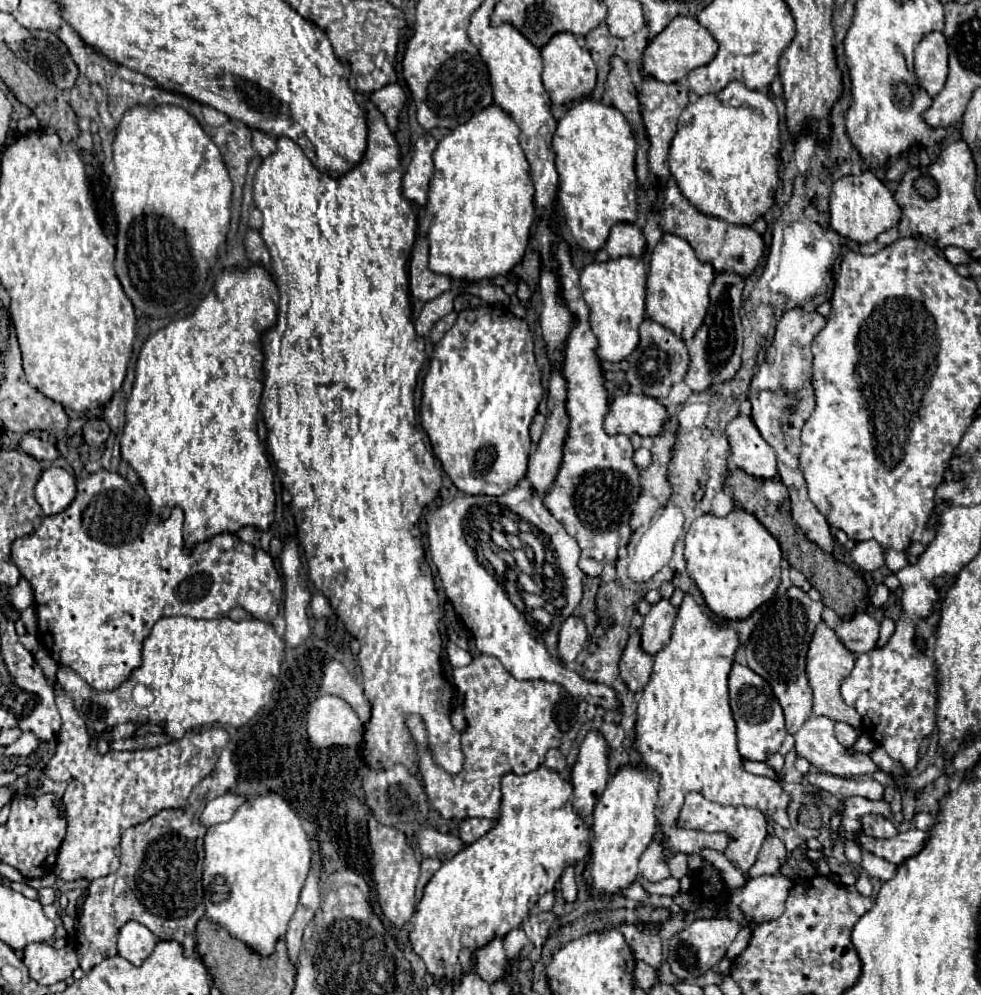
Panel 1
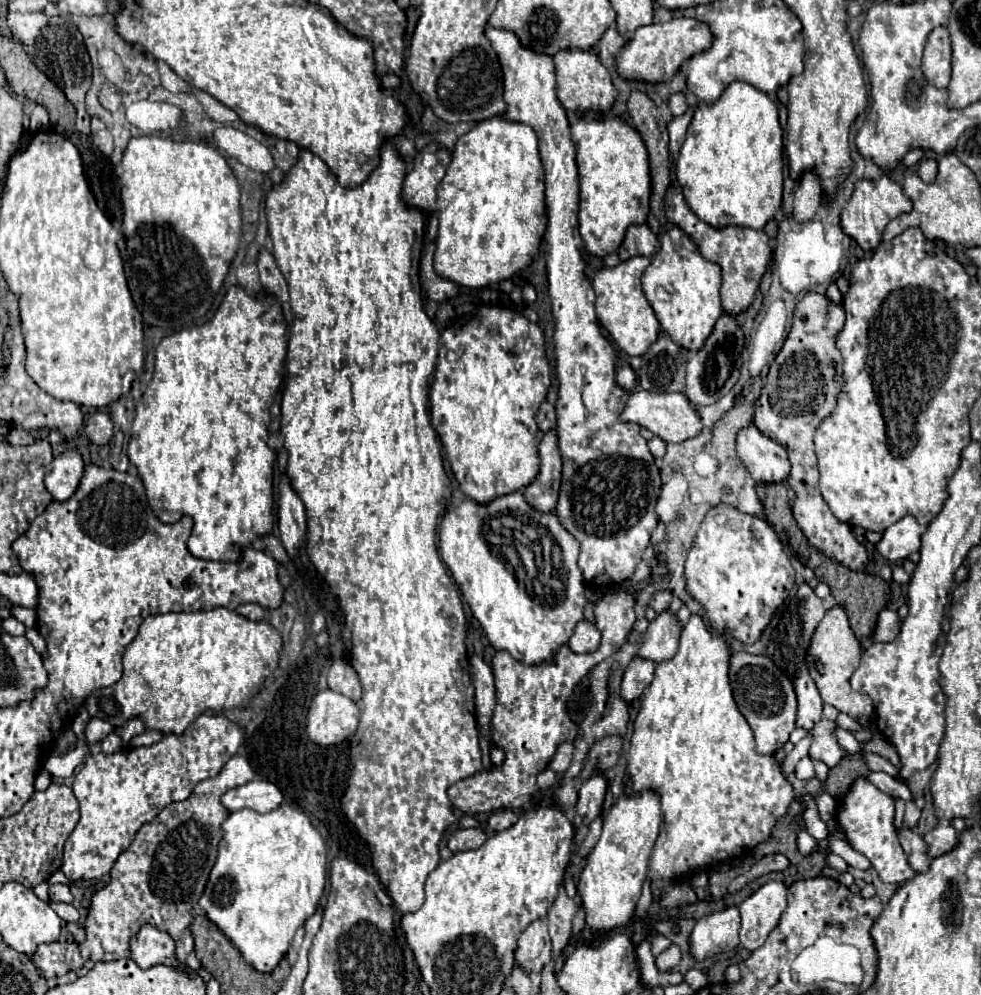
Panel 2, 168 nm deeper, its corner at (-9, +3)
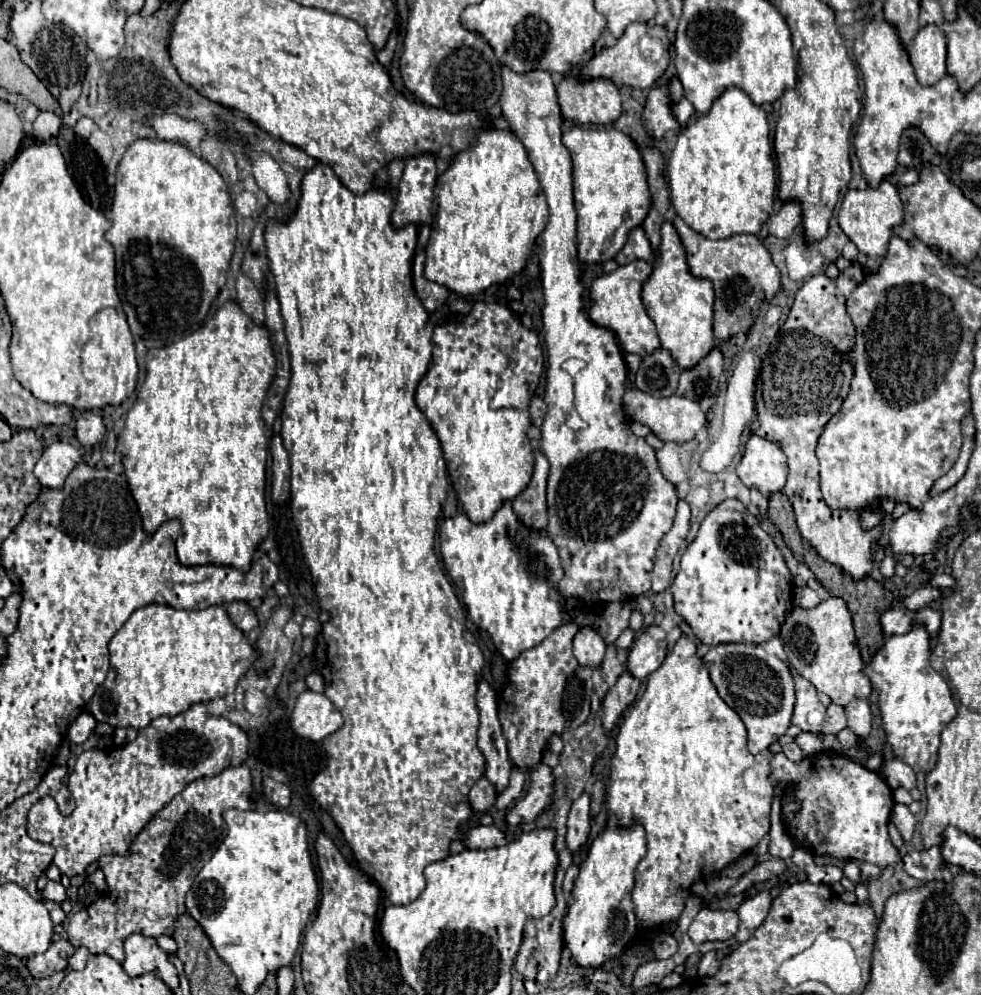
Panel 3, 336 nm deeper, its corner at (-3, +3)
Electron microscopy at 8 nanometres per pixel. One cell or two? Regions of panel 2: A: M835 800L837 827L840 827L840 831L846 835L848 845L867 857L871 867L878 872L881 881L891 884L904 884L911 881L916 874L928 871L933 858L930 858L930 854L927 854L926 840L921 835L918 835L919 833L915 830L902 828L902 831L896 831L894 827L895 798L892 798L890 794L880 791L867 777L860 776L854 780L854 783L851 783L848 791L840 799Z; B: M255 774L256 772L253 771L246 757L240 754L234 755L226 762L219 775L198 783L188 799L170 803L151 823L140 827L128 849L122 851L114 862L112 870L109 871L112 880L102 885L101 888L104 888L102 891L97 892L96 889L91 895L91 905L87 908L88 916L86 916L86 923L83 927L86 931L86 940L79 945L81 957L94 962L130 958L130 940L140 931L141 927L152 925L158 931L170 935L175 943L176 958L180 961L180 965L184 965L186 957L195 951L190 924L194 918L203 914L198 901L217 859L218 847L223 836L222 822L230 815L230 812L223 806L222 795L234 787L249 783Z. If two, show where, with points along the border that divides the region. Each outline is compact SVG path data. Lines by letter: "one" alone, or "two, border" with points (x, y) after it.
A: two, border (898, 832), (898, 842), (907, 862), (917, 873)
B: one

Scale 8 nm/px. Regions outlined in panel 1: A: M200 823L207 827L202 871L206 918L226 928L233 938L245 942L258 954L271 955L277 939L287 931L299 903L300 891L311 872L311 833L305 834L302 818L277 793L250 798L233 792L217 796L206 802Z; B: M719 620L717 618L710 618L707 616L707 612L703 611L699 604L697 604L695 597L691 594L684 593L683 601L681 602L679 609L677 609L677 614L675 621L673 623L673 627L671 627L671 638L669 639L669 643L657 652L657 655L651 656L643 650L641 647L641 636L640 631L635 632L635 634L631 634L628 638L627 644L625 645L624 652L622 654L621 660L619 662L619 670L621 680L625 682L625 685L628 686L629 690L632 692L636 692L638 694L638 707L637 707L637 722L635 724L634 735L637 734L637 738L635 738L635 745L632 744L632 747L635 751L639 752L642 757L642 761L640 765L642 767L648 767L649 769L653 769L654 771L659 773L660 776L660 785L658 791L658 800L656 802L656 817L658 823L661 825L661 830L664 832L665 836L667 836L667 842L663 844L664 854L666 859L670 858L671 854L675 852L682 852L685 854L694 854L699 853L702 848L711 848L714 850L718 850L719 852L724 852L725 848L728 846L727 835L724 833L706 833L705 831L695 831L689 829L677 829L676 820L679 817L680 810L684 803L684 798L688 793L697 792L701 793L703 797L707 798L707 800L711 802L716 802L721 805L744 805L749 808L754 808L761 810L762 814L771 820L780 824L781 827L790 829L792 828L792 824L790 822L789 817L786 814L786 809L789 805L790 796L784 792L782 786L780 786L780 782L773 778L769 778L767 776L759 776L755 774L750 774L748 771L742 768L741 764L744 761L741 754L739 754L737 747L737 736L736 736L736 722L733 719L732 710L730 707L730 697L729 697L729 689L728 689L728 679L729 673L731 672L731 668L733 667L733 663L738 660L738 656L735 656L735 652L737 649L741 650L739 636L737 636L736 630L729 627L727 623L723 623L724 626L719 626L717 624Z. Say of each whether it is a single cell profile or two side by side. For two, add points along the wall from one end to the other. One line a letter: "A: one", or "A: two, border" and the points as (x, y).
A: two, border (247, 798), (227, 821), (207, 827)
B: two, border (654, 657), (648, 681), (640, 694)

